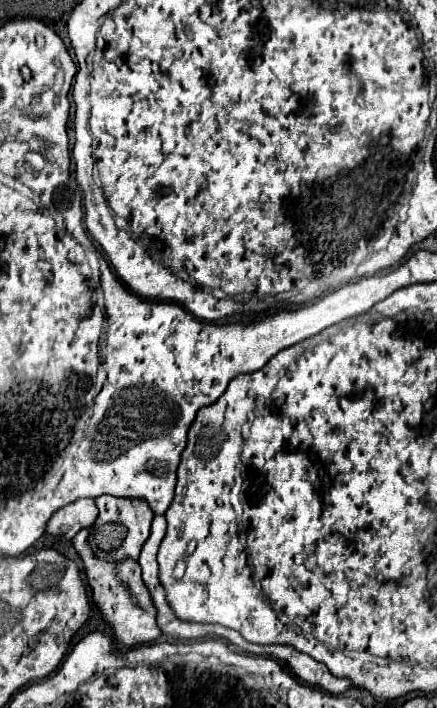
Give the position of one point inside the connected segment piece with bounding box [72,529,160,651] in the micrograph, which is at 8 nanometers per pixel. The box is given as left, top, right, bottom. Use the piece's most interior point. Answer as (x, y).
(121, 597)

